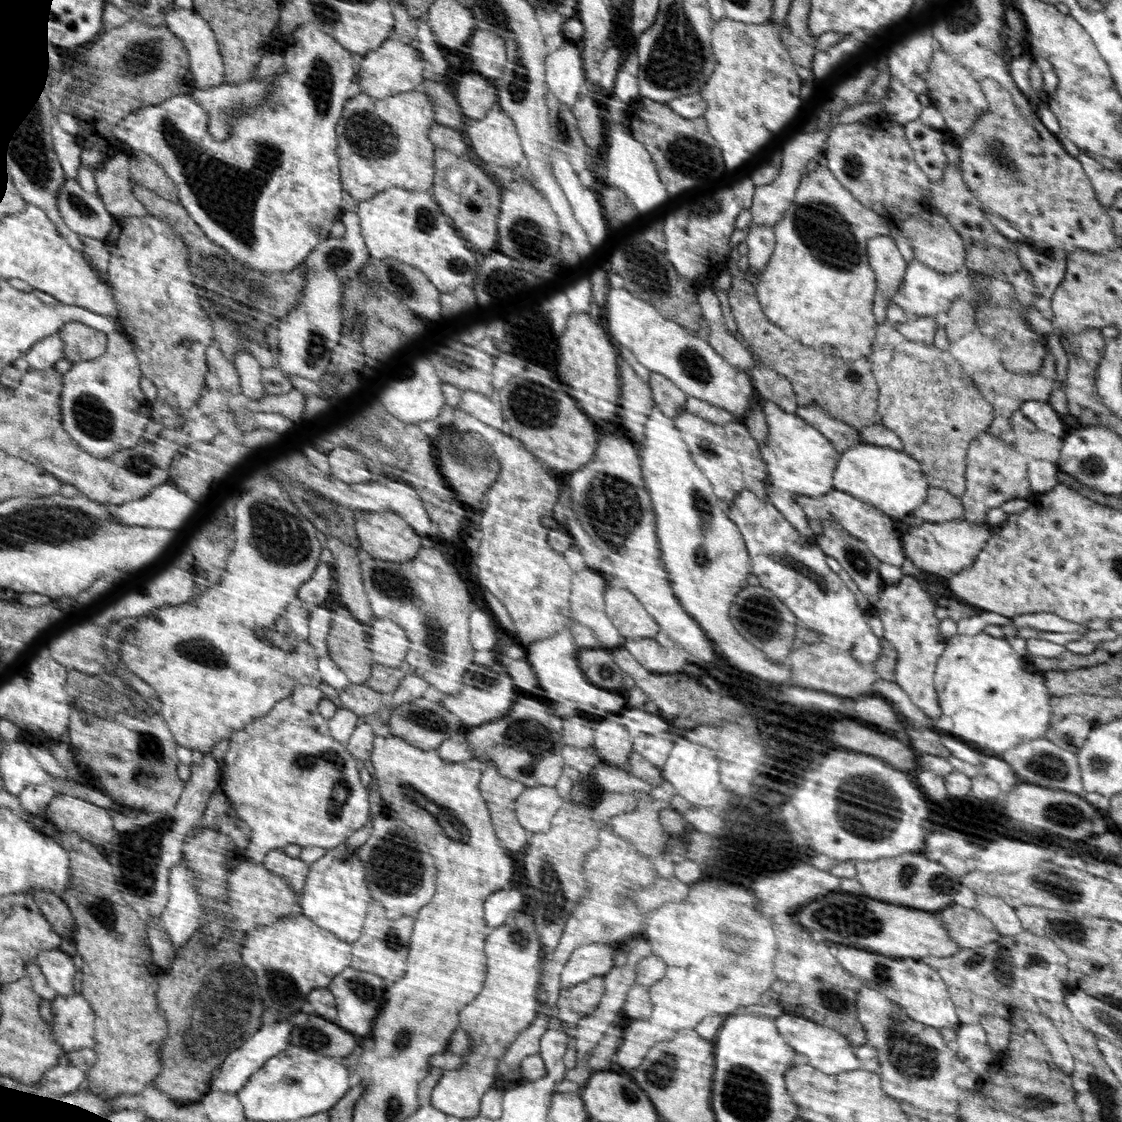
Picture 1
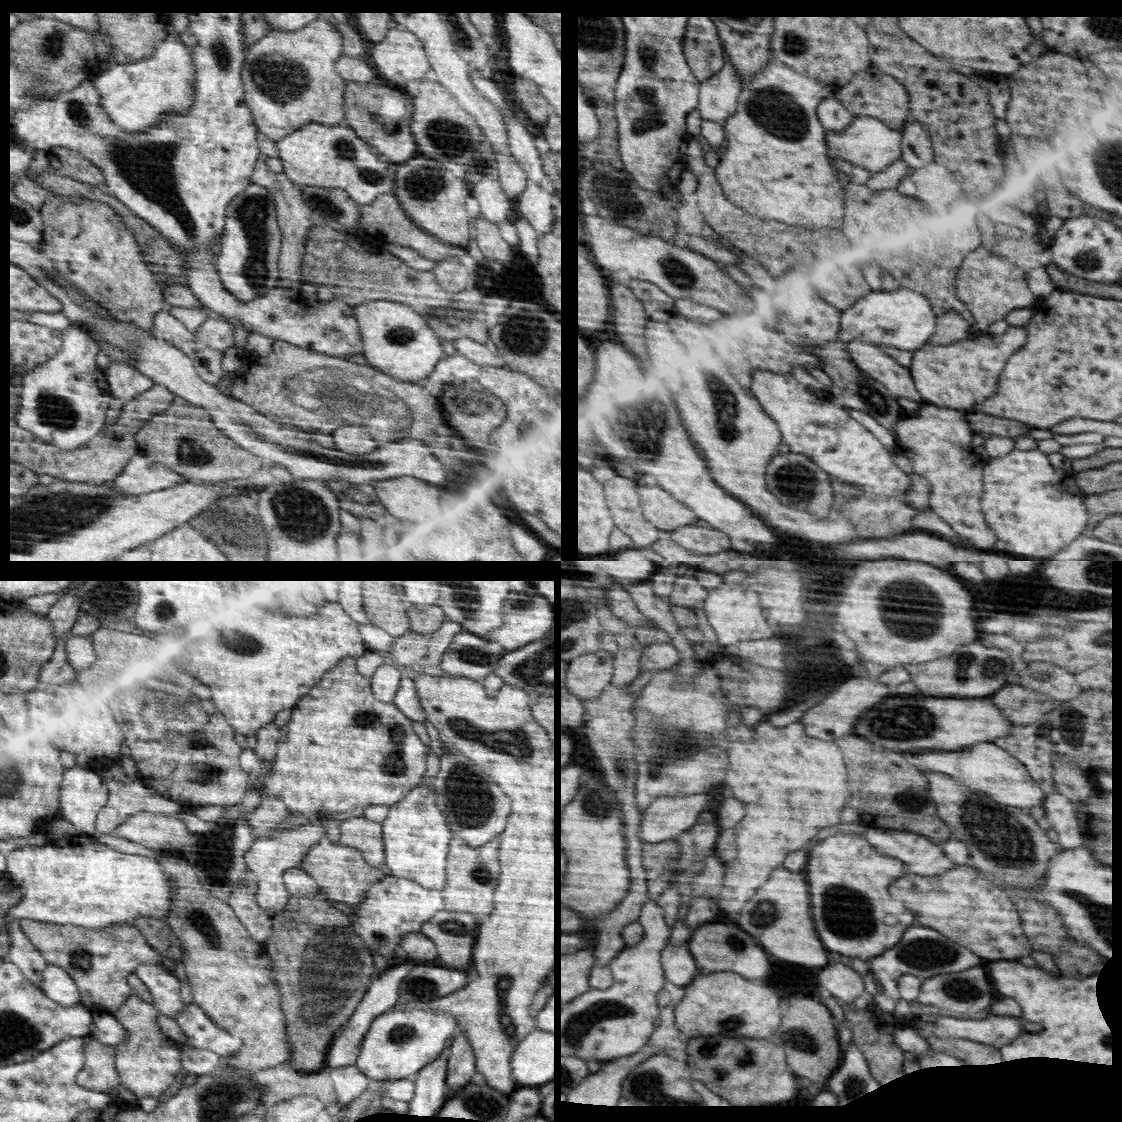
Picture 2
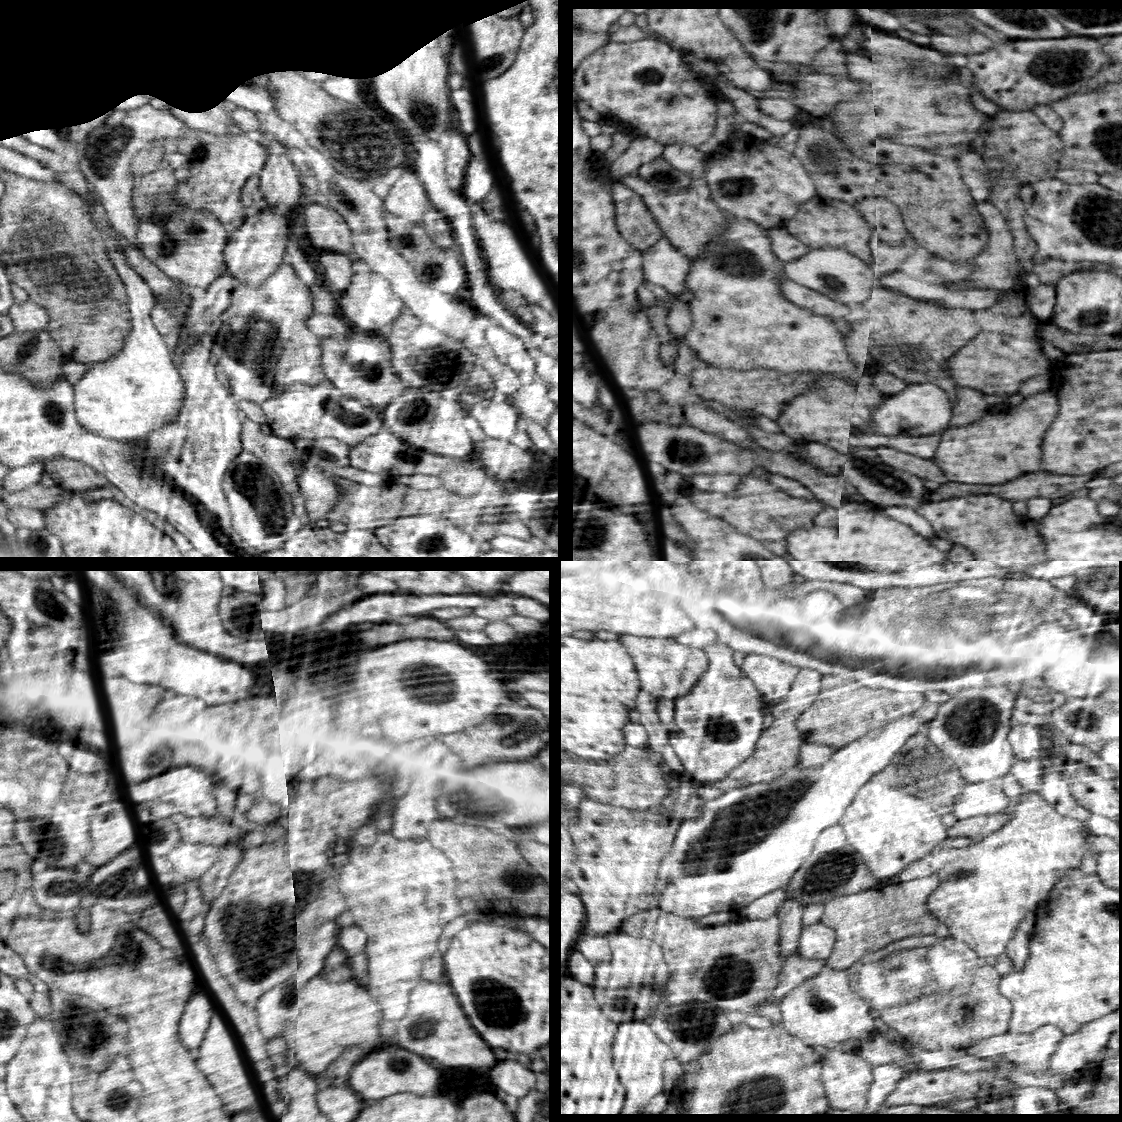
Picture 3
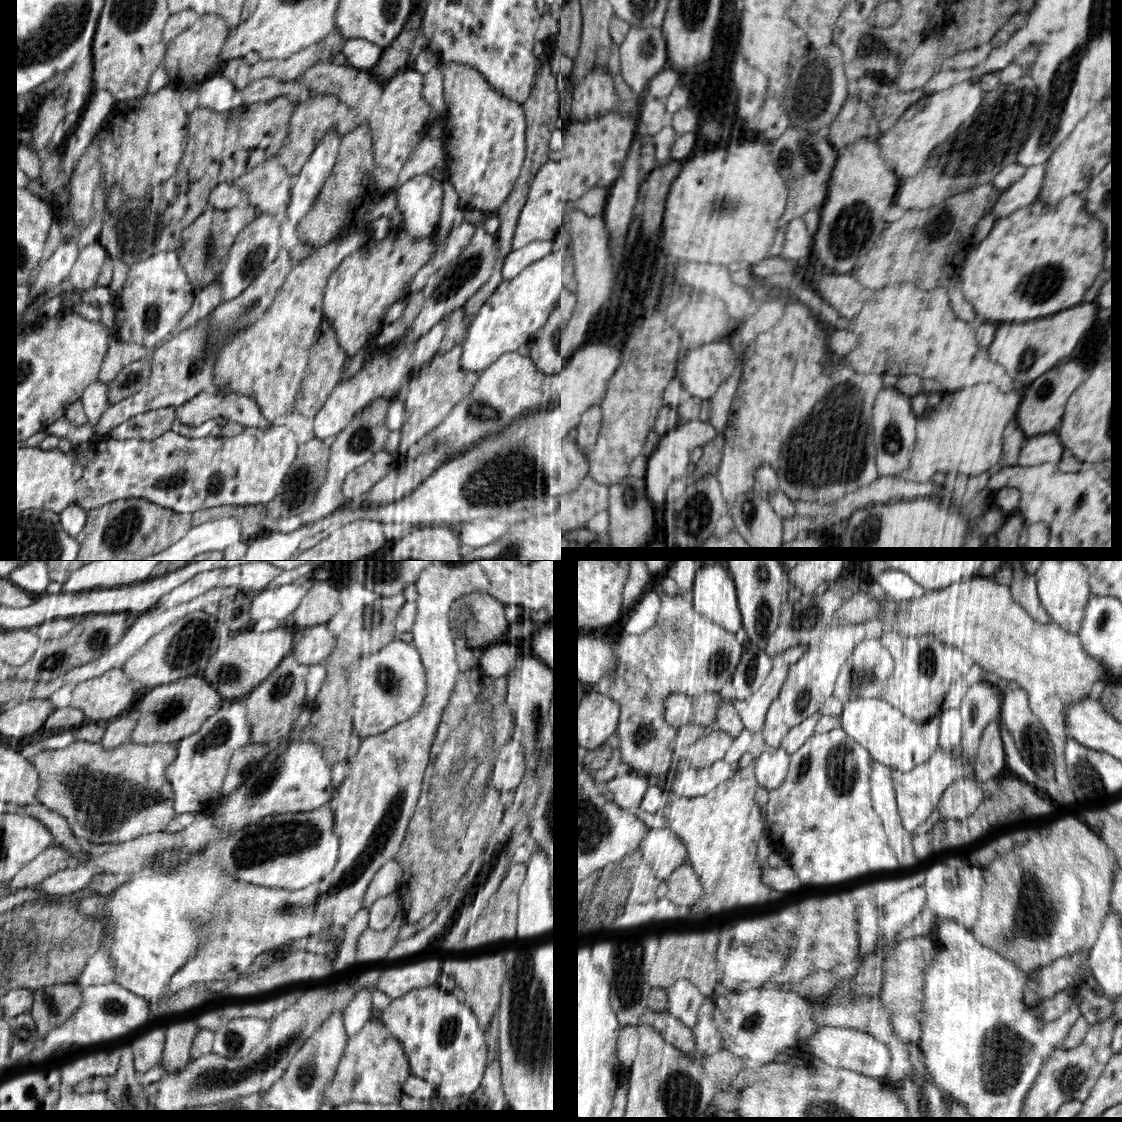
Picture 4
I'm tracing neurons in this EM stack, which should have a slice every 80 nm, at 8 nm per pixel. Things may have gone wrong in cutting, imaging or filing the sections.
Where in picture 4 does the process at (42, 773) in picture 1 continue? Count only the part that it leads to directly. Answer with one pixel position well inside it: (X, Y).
(850, 1047)

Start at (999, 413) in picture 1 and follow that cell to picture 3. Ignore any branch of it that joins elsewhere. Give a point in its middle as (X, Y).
(997, 268)

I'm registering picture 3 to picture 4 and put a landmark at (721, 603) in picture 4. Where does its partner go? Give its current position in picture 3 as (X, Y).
(117, 834)

